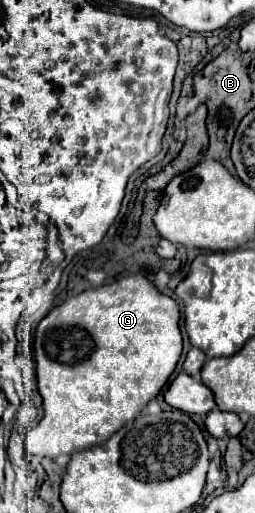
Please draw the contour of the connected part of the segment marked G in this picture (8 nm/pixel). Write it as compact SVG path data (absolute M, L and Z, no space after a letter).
M128 275L128 277L120 277L116 279L114 283L110 285L102 285L98 289L88 289L80 295L74 295L70 299L66 299L62 305L54 307L38 325L38 339L36 339L36 373L38 373L38 389L40 389L40 395L46 395L46 415L40 419L38 425L30 427L28 435L26 435L26 441L24 441L24 449L28 455L32 457L58 457L60 453L76 453L76 451L82 451L82 449L88 449L88 447L96 447L96 445L102 445L110 435L114 435L126 421L134 419L142 409L144 405L154 399L160 389L166 385L166 381L170 379L178 359L180 359L180 353L182 353L182 335L180 335L180 329L178 329L178 321L180 321L180 309L178 309L178 303L168 297L168 295L162 295L144 275Z

